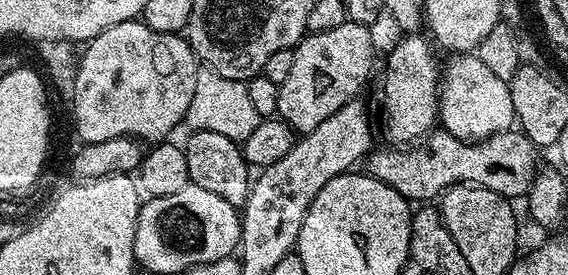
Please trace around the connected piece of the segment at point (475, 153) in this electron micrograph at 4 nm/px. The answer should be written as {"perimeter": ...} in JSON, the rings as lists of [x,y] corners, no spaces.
{"perimeter":[[[436,129],[415,145],[388,150],[392,151],[376,149],[367,156],[367,174],[390,185],[390,189],[394,189],[402,198],[409,201],[435,200],[449,187],[461,183],[485,187],[512,201],[515,200],[515,195],[527,196],[538,170],[538,162],[536,163],[538,149],[519,129],[499,131],[489,139],[479,141],[459,139],[446,130]]]}

